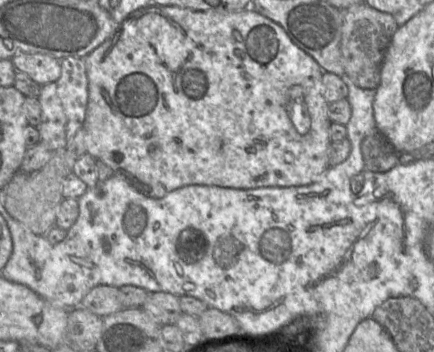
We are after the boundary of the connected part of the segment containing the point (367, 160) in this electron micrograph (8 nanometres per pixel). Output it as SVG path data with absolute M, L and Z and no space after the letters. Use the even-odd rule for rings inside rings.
M378 130L363 140L361 153L365 168L371 172L387 172L399 163L399 154Z

